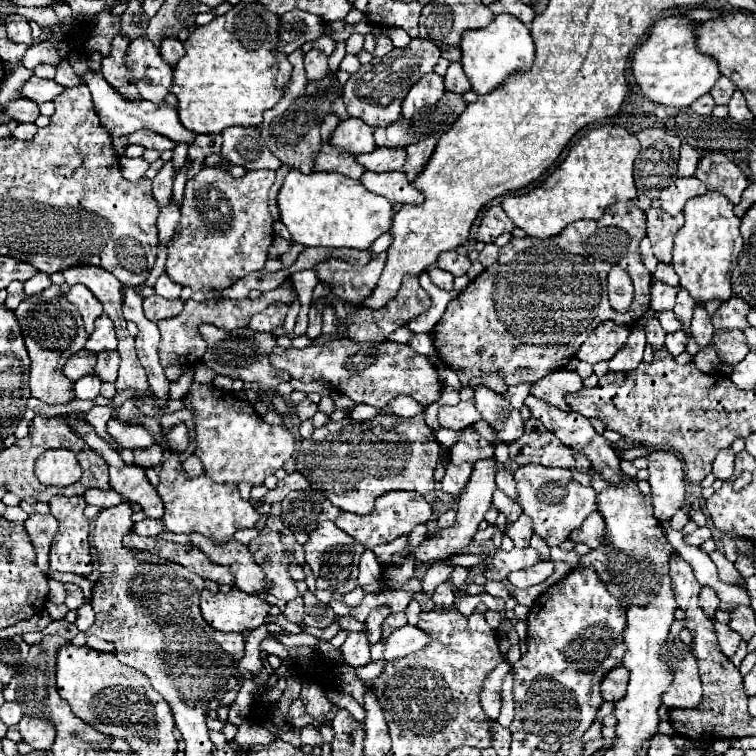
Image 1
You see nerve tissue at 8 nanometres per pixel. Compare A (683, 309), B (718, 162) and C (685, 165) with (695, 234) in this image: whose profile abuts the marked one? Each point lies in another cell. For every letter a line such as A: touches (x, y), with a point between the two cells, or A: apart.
A: touches (688, 293)
B: touches (722, 194)
C: apart

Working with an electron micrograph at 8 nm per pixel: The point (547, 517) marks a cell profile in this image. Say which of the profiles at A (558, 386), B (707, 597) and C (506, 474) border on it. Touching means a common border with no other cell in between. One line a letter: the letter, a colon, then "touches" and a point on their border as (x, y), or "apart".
A: apart
B: apart
C: touches (515, 486)

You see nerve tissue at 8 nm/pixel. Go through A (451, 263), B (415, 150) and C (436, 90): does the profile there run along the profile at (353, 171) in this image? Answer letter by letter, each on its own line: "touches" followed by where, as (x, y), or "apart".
A: apart
B: apart
C: apart

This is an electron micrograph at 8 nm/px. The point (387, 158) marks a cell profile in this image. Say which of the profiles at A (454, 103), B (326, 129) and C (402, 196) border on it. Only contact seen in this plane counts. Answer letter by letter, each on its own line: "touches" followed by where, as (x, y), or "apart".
A: touches (389, 147)
B: apart
C: touches (383, 171)

